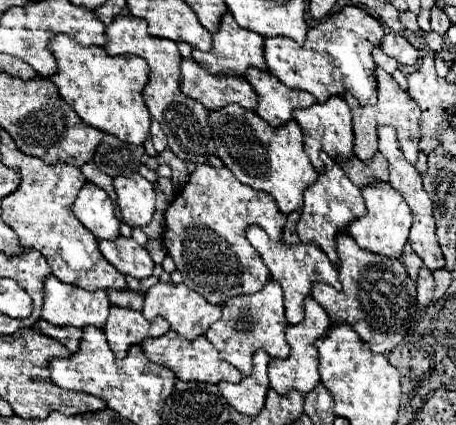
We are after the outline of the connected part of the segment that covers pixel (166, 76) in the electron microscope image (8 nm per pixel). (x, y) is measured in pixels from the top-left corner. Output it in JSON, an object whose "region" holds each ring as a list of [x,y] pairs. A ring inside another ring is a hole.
{"region":[[[117,16],[113,18],[113,22],[107,26],[105,30],[105,38],[107,44],[103,46],[103,50],[109,56],[117,56],[117,54],[135,54],[139,58],[143,58],[149,66],[149,80],[143,88],[143,98],[147,102],[147,108],[151,112],[151,116],[161,124],[163,132],[167,134],[169,140],[169,148],[185,162],[191,164],[207,164],[207,156],[215,154],[215,146],[211,142],[211,130],[207,126],[207,114],[209,110],[185,96],[179,88],[179,64],[181,64],[181,54],[177,50],[177,44],[173,40],[163,40],[157,36],[147,34],[147,26],[145,20],[135,18],[135,16]]]}

